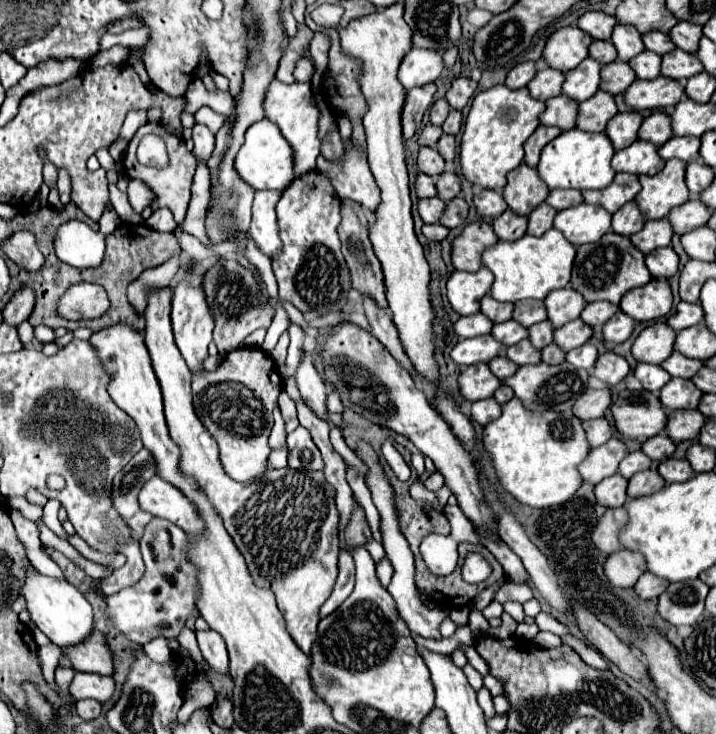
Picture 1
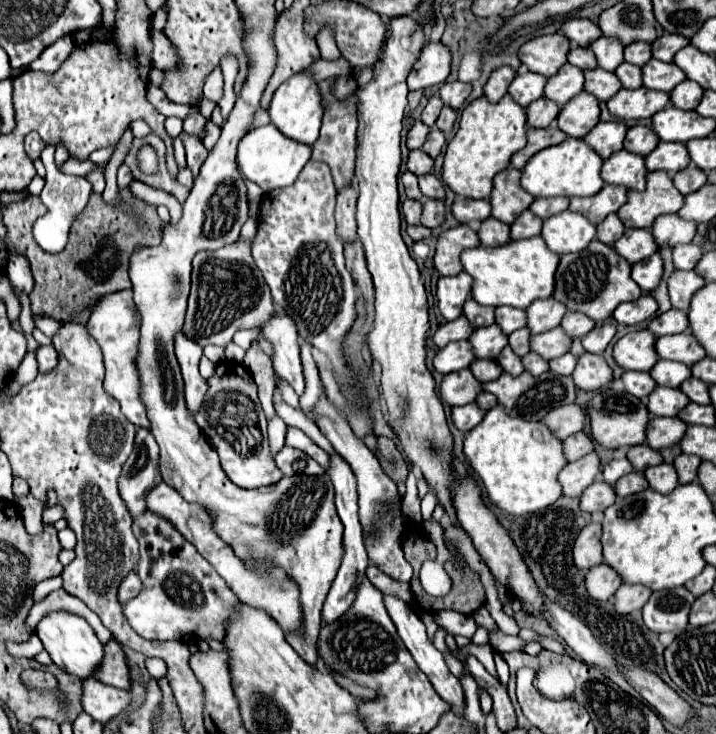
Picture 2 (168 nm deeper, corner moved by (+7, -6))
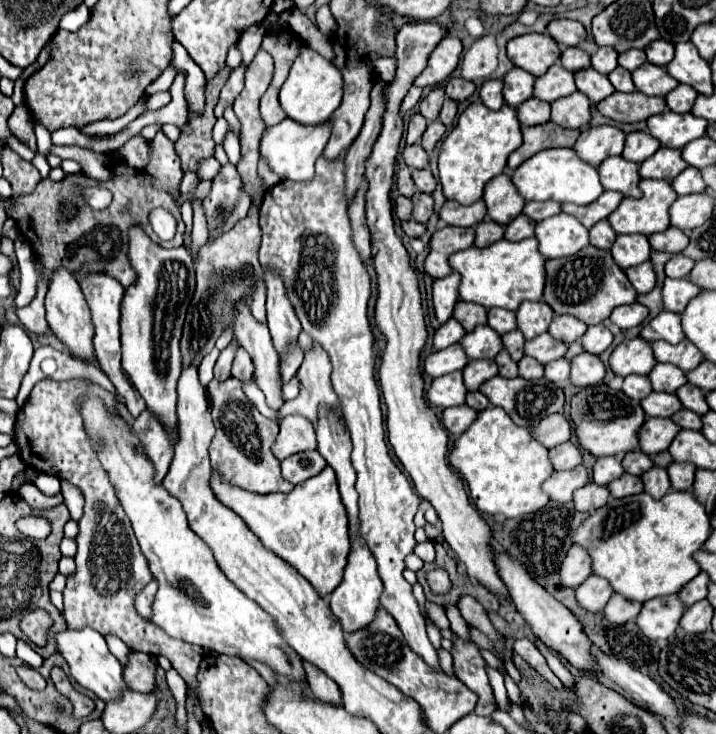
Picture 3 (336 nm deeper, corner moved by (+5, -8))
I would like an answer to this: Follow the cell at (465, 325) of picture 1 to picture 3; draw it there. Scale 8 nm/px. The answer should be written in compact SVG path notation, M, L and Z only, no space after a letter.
M450 318L446 324L442 324L442 326L434 332L434 348L436 348L436 350L448 348L450 344L456 344L464 334L466 334L464 328L462 328L456 320Z

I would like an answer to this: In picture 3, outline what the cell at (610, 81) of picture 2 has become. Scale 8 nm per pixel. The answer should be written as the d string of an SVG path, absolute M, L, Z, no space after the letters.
M594 68L580 70L574 76L576 76L576 88L582 94L586 94L590 98L590 102L594 102L594 104L608 98L614 92L614 86L610 84L610 80L604 74L596 72Z

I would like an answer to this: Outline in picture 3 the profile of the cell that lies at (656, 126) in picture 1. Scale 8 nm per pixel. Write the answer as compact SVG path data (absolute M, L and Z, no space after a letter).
M630 132L626 136L624 152L622 156L630 162L642 164L646 158L650 158L660 148L660 142L654 136L648 136L648 132Z

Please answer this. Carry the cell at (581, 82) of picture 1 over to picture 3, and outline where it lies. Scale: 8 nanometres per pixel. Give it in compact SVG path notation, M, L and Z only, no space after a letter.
M560 64L550 66L548 72L544 76L538 76L534 82L534 96L544 102L554 102L572 92L576 92L574 74L562 68Z

